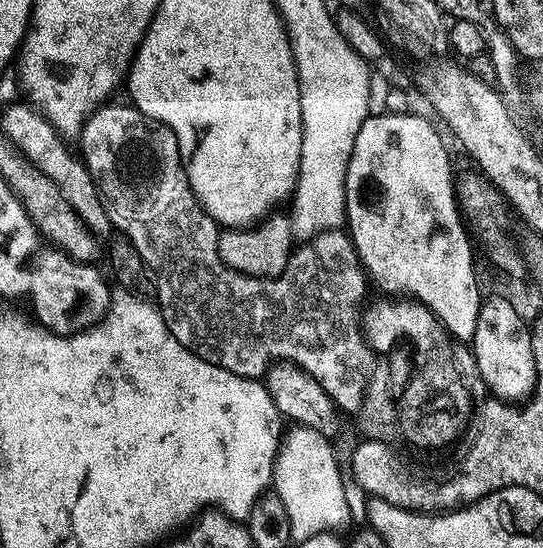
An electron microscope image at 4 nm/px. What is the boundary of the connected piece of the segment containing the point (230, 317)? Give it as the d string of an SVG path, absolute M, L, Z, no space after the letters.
M105 104L101 106L86 120L86 124L78 136L78 141L84 148L82 162L87 169L89 178L96 183L96 191L100 193L100 202L104 205L106 216L112 221L113 227L123 237L129 238L134 244L134 248L138 248L144 265L154 275L154 294L156 290L154 298L172 335L187 350L194 352L202 360L206 360L218 368L226 368L226 372L234 372L238 376L246 376L247 378L263 379L268 371L270 360L294 362L310 376L314 376L314 380L318 380L318 384L332 397L333 403L341 411L343 411L342 409L349 410L349 412L355 411L363 398L364 384L370 373L370 367L373 365L374 354L362 335L362 305L360 306L360 300L364 294L364 278L366 282L366 276L362 271L360 256L356 252L356 246L352 243L351 237L343 229L328 229L317 238L311 238L308 242L293 249L291 260L286 264L284 271L276 278L251 278L242 272L232 270L218 256L218 236L220 235L218 224L209 214L205 214L200 209L200 203L196 201L196 193L193 192L192 186L188 182L188 177L184 171L184 163L180 161L180 149L178 148L175 132L169 126L145 118L144 113L131 104L125 104L125 106L112 105Z

